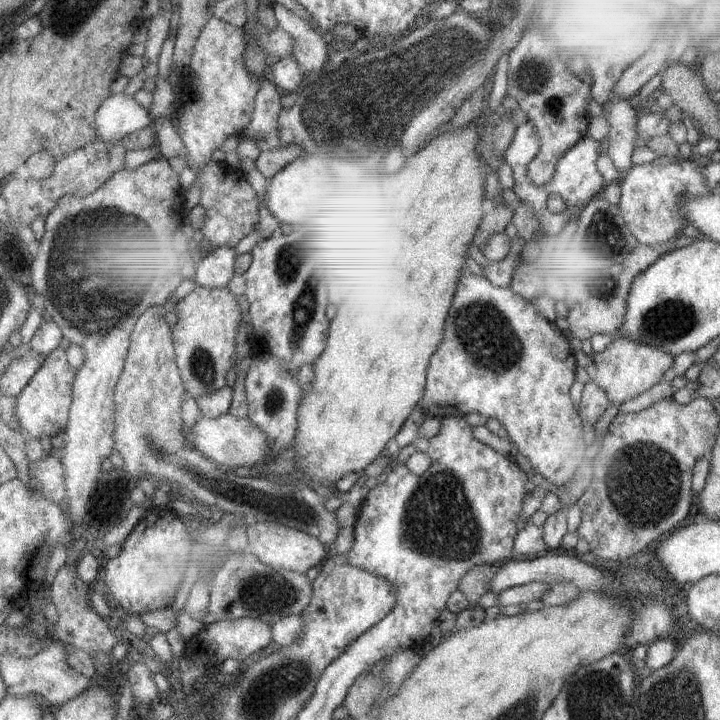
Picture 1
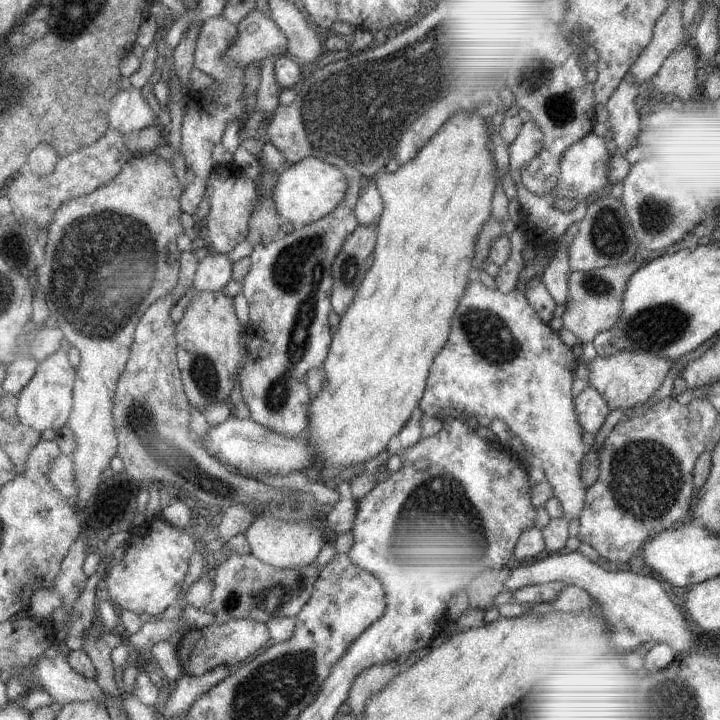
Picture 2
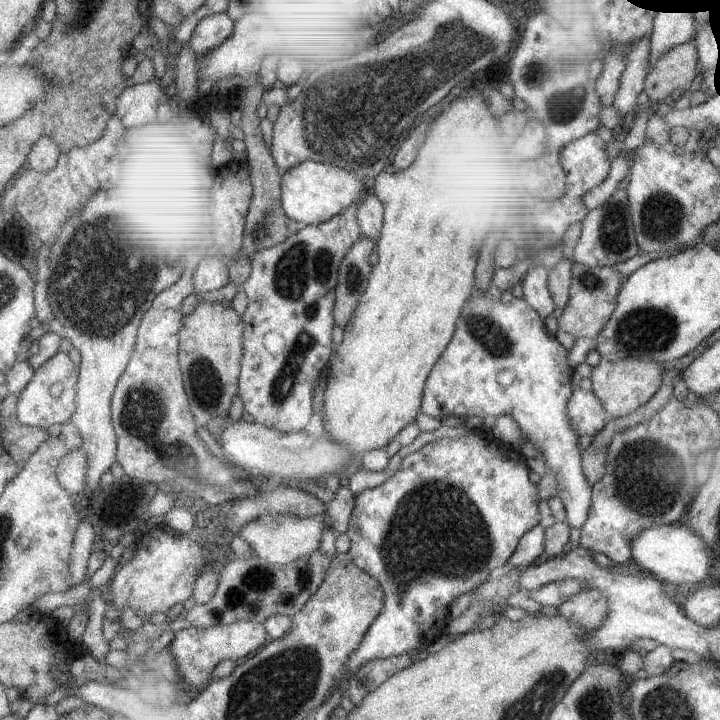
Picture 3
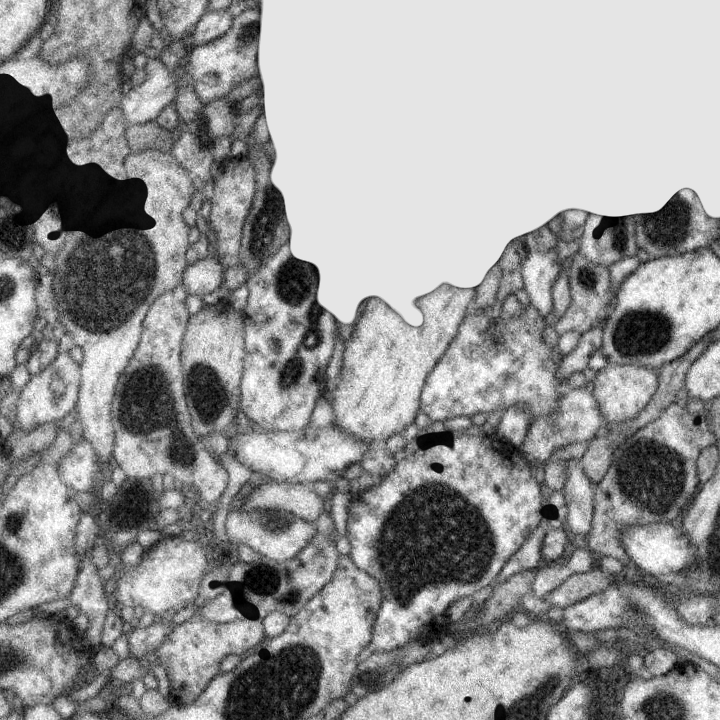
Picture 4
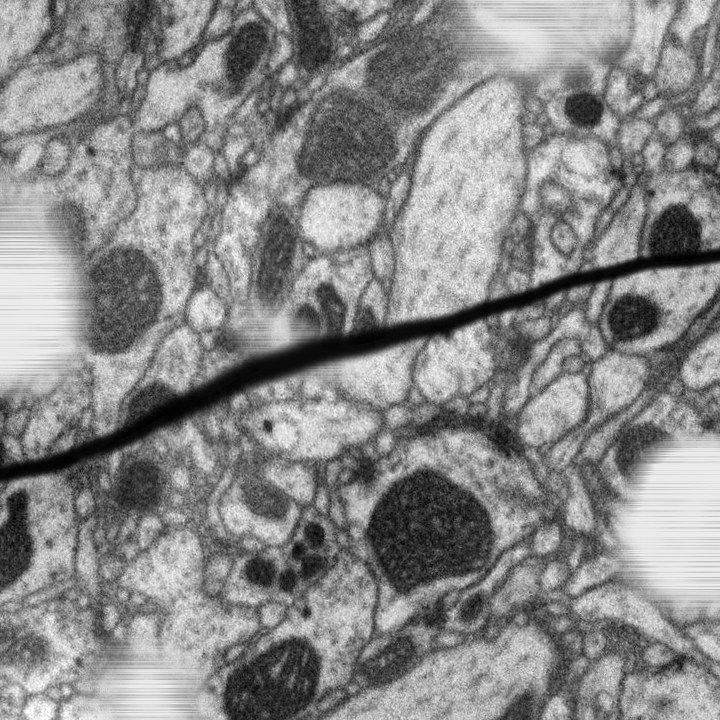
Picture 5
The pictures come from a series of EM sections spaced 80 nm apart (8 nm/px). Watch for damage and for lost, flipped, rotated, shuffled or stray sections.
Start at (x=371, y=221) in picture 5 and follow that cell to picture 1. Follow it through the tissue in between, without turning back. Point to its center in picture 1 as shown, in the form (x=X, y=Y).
(x=297, y=194)

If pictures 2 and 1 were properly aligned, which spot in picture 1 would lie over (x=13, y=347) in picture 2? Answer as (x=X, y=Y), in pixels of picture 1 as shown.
(x=13, y=347)

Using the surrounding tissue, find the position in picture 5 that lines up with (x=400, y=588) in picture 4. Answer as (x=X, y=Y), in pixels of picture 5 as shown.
(x=397, y=578)

